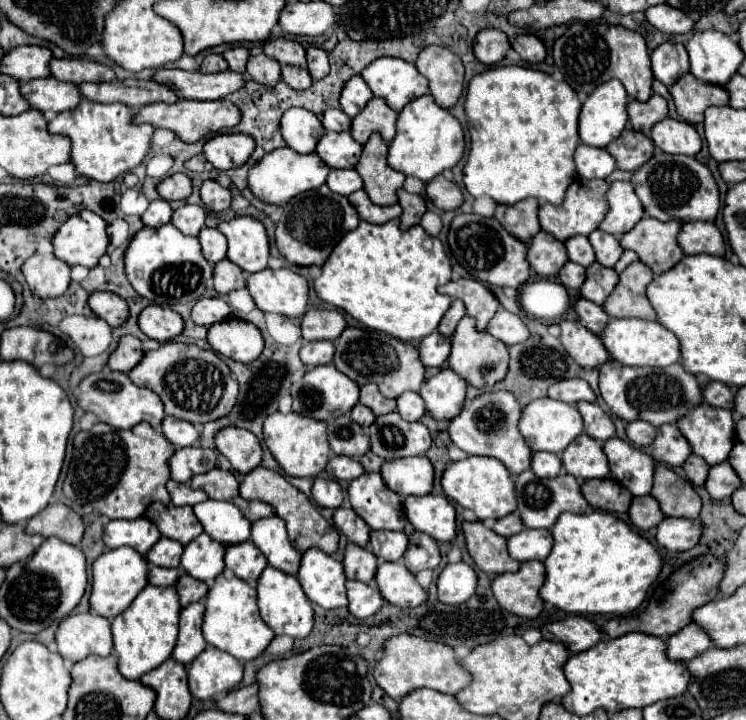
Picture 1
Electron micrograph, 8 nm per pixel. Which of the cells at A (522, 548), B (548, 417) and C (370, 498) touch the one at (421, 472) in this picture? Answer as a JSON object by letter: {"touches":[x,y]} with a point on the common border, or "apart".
{"A":"apart","B":"apart","C":{"touches":[388,486]}}

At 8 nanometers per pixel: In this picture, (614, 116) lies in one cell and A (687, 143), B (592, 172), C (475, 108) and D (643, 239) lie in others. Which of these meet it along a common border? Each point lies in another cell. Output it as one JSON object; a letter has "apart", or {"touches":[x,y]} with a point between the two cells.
{"A":"apart","B":{"touches":[591,145]},"C":{"touches":[578,121]},"D":"apart"}

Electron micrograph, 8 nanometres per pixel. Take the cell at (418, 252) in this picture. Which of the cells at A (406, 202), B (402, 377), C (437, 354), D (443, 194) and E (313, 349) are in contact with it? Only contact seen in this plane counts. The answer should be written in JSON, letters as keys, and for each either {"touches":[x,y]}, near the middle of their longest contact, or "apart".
{"A":{"touches":[408,228]},"B":{"touches":[390,334]},"C":{"touches":[426,334]},"D":"apart","E":"apart"}

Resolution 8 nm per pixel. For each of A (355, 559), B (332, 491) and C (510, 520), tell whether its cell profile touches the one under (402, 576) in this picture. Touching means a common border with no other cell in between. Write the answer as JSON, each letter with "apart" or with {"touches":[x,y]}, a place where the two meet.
{"A":{"touches":[375,572]},"B":"apart","C":"apart"}

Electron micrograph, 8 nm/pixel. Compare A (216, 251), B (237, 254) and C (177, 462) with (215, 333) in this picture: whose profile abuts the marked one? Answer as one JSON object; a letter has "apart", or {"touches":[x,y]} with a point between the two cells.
{"A":"apart","B":"apart","C":"apart"}

